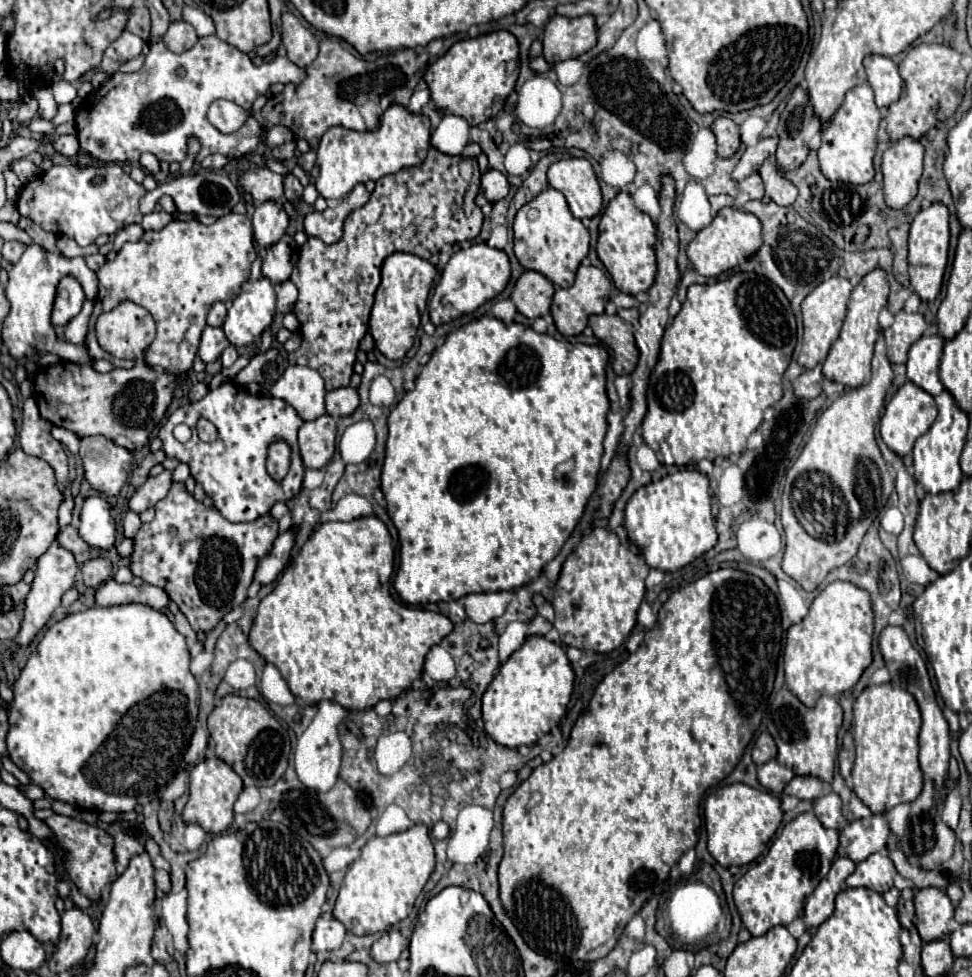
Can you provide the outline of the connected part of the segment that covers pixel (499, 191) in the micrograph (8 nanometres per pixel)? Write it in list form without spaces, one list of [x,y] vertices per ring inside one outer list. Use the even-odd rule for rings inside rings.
[[[488,169],[482,175],[482,191],[490,203],[504,199],[508,195],[508,189],[510,189],[510,185],[508,185],[504,173],[500,173],[496,169]]]

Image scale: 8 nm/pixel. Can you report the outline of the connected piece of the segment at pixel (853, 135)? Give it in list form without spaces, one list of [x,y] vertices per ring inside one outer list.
[[[868,83],[856,85],[846,93],[844,103],[834,113],[834,117],[822,127],[822,145],[818,149],[820,169],[824,177],[830,181],[842,181],[842,183],[870,183],[874,179],[874,151],[876,151],[876,133],[880,123],[880,111],[874,103],[874,91]]]

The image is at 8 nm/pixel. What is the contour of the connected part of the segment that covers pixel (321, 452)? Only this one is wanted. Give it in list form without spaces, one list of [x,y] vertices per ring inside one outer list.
[[[330,415],[306,421],[298,431],[298,443],[304,465],[308,469],[324,469],[336,449],[336,421]]]

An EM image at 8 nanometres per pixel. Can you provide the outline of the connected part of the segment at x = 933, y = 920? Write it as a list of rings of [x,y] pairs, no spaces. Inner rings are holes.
[[[924,887],[914,891],[914,905],[916,905],[916,929],[922,941],[936,941],[946,939],[948,929],[946,923],[954,915],[954,905],[950,903],[948,895],[938,887]]]

